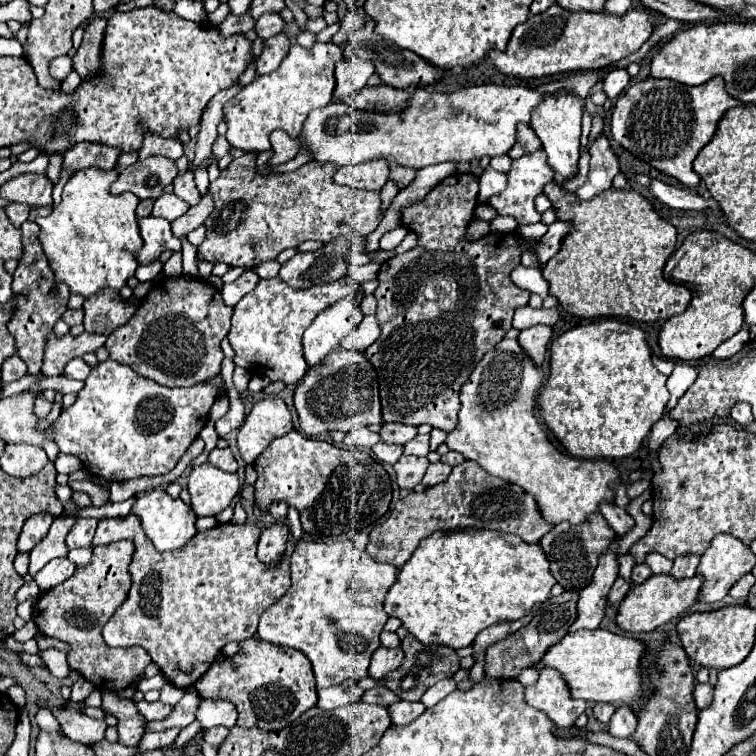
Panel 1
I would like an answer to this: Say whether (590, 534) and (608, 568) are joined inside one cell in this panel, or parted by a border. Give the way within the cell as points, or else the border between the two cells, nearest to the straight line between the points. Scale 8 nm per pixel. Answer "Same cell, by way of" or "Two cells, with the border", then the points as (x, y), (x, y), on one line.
Two cells, with the border (579, 593), (584, 588), (587, 588), (588, 584), (592, 581), (593, 573), (598, 567), (602, 554), (607, 552), (612, 542), (616, 542)

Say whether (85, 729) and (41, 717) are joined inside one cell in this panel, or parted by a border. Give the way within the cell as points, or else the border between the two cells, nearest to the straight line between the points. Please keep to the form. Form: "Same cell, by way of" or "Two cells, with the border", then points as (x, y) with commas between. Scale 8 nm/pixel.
Two cells, with the border (42, 708), (48, 707), (50, 710), (52, 710), (52, 714), (56, 716), (58, 722), (60, 722), (60, 724), (62, 725), (65, 736)

